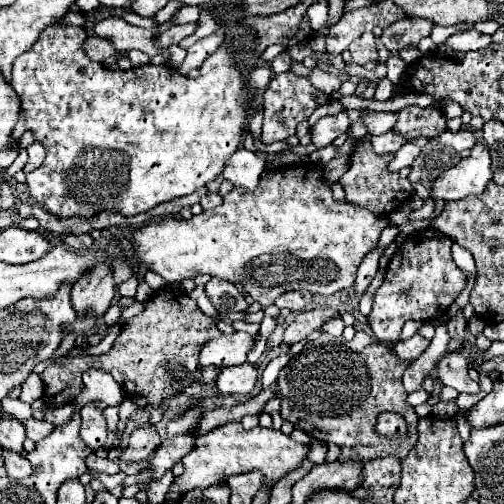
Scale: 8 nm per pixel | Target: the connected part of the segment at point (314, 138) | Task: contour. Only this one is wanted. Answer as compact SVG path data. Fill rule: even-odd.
M339 113L339 115L327 115L327 117L321 117L311 129L309 129L309 135L311 135L311 143L321 149L329 143L335 141L335 137L339 137L341 133L347 133L349 129L349 119L347 119L347 113Z

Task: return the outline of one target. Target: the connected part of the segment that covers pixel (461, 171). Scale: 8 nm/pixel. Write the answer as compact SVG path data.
M475 145L467 159L437 177L431 187L433 199L443 199L445 203L457 201L469 195L483 193L485 185L491 181L491 157L483 145Z

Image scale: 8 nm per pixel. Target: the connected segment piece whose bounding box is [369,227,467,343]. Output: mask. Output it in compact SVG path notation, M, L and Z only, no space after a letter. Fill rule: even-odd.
M421 229L411 233L391 257L385 281L377 289L373 309L369 313L371 331L379 341L399 341L401 327L405 321L439 321L447 315L447 309L467 285L467 275L455 265L451 257L453 239L439 233L437 229Z

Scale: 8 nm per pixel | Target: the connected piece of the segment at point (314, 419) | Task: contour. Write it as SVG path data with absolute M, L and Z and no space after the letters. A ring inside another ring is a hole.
M357 331L355 339L345 341L321 333L317 339L307 343L301 353L293 355L289 363L279 371L275 381L277 391L273 397L281 399L283 421L293 423L297 429L309 433L313 439L323 443L337 443L341 447L341 461L365 465L379 457L395 457L403 461L411 447L417 445L417 415L411 405L405 403L407 393L403 389L403 371L407 361L399 361L385 343L379 343L373 335ZM393 411L405 417L409 425L407 439L387 439L375 433L377 415Z

